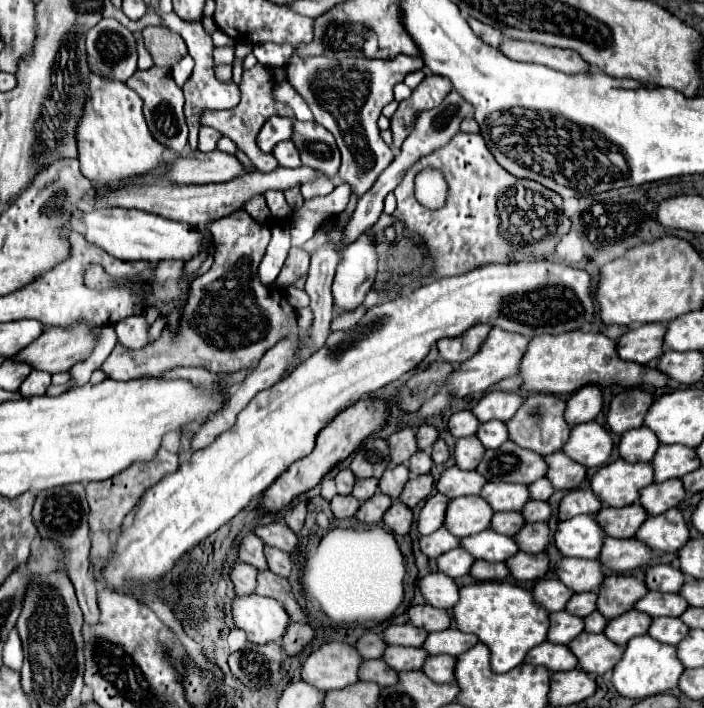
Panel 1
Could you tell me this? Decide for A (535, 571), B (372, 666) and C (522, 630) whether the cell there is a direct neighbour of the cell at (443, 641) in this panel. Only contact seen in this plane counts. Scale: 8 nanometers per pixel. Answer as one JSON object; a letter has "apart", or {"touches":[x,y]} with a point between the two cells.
{"A":"apart","B":"apart","C":{"touches":[467,632]}}

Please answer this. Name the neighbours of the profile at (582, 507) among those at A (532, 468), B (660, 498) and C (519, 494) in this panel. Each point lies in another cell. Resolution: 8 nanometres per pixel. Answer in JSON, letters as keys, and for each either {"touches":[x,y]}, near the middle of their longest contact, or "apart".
{"A":"apart","B":"apart","C":"apart"}

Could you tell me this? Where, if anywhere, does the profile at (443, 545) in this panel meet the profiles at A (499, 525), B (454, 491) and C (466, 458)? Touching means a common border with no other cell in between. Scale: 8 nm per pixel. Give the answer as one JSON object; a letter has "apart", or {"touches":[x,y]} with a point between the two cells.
{"A":"apart","B":"apart","C":"apart"}

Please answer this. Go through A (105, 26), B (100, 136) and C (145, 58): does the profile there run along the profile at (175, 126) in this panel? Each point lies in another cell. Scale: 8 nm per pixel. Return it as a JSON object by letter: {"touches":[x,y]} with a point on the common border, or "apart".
{"A":{"touches":[130,76]},"B":{"touches":[143,115]},"C":{"touches":[146,68]}}

